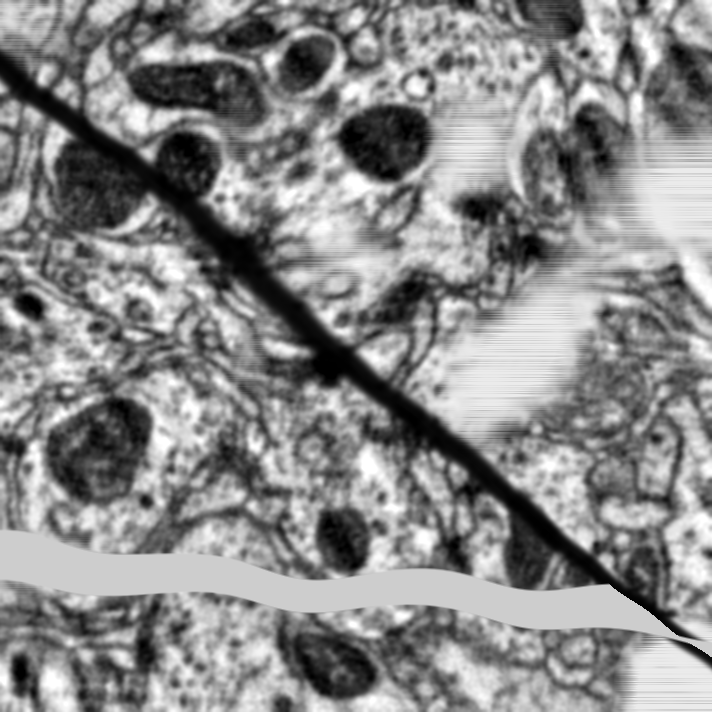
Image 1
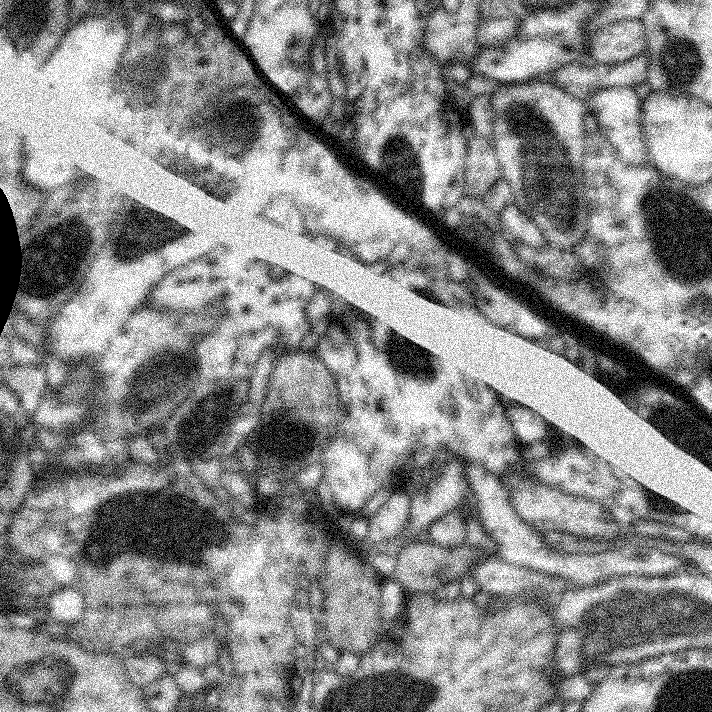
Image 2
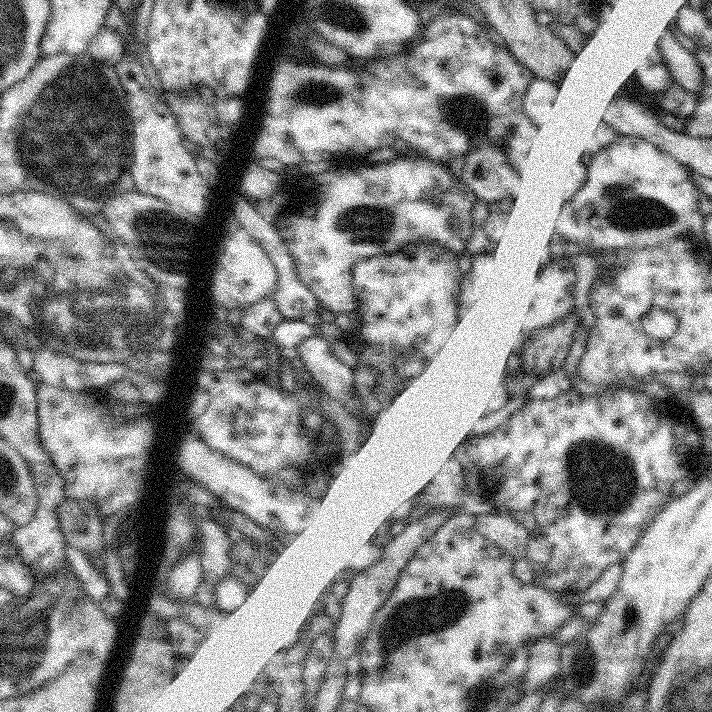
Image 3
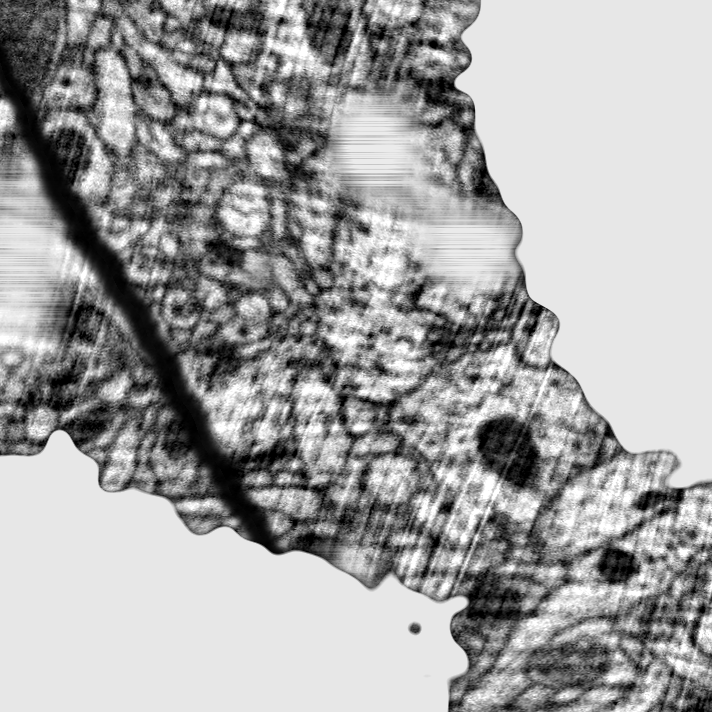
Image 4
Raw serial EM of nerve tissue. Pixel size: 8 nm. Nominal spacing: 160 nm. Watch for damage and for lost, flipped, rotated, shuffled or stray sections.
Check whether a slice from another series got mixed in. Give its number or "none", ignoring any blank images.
none

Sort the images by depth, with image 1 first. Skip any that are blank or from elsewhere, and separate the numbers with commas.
1, 3, 4, 2

